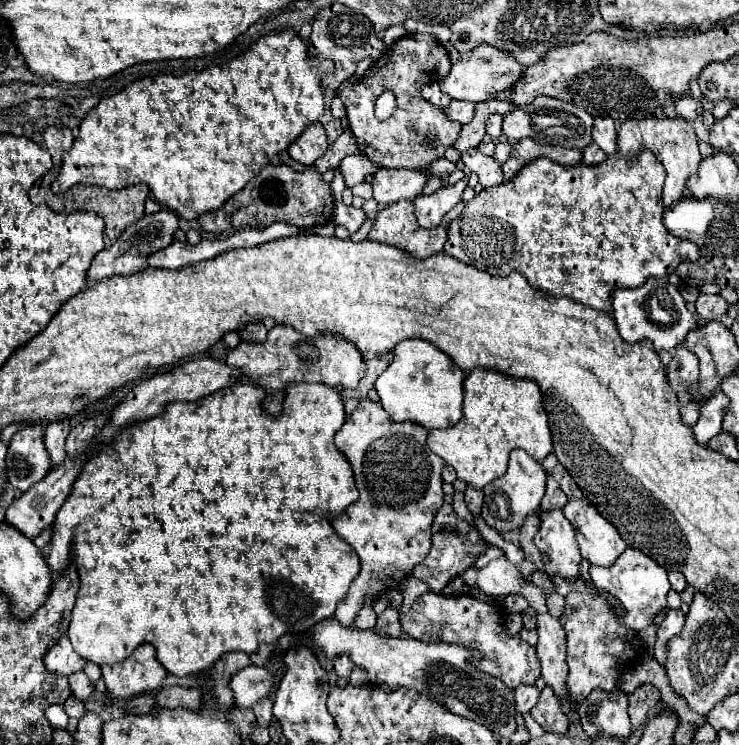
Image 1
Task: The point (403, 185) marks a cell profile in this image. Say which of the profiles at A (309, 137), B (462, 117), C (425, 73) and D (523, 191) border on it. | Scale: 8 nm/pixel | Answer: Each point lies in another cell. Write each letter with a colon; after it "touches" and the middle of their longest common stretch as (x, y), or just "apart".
A: apart
B: apart
C: touches (401, 168)
D: apart

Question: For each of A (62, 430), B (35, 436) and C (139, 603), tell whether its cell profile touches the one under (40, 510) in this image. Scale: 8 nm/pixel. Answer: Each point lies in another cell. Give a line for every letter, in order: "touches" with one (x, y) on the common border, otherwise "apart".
A: touches (61, 464)
B: touches (37, 481)
C: touches (70, 490)

